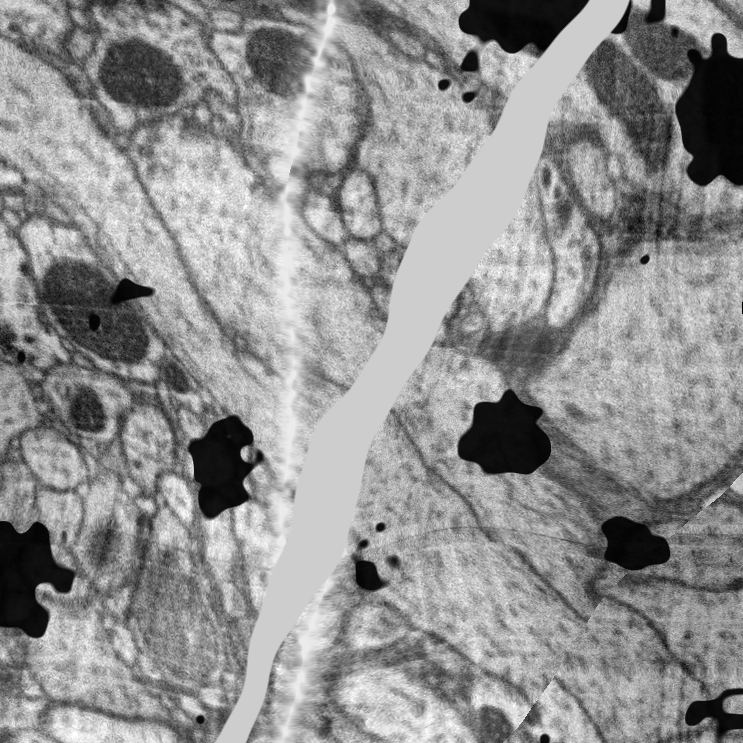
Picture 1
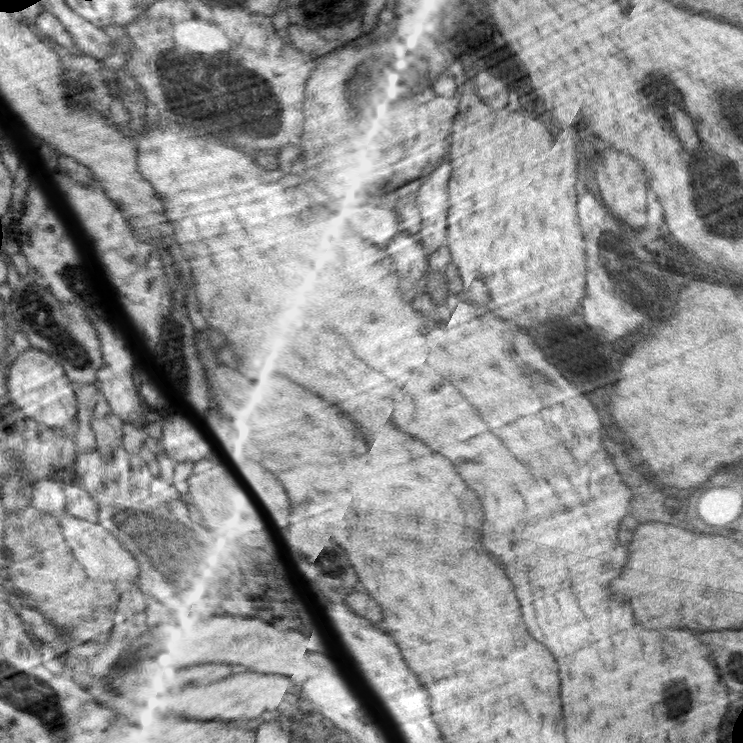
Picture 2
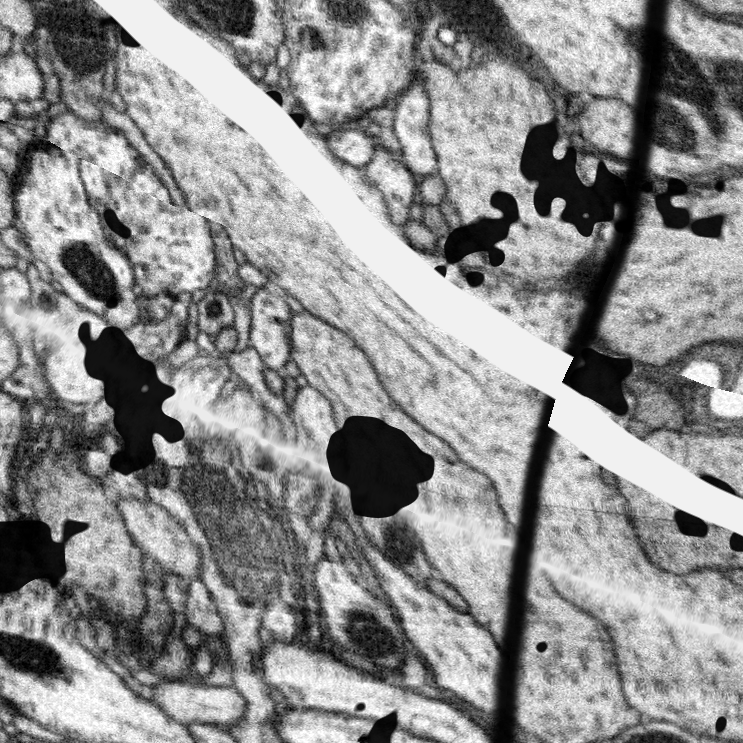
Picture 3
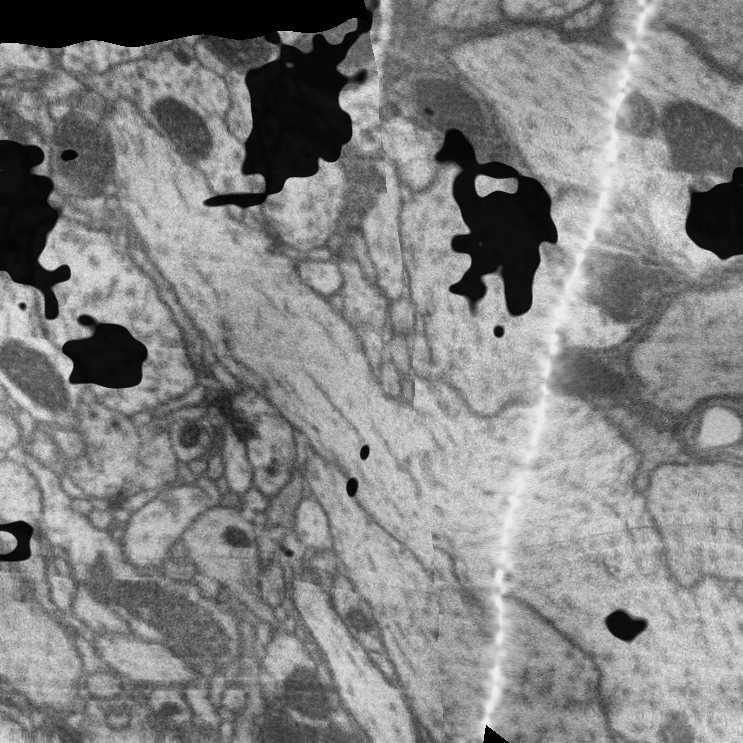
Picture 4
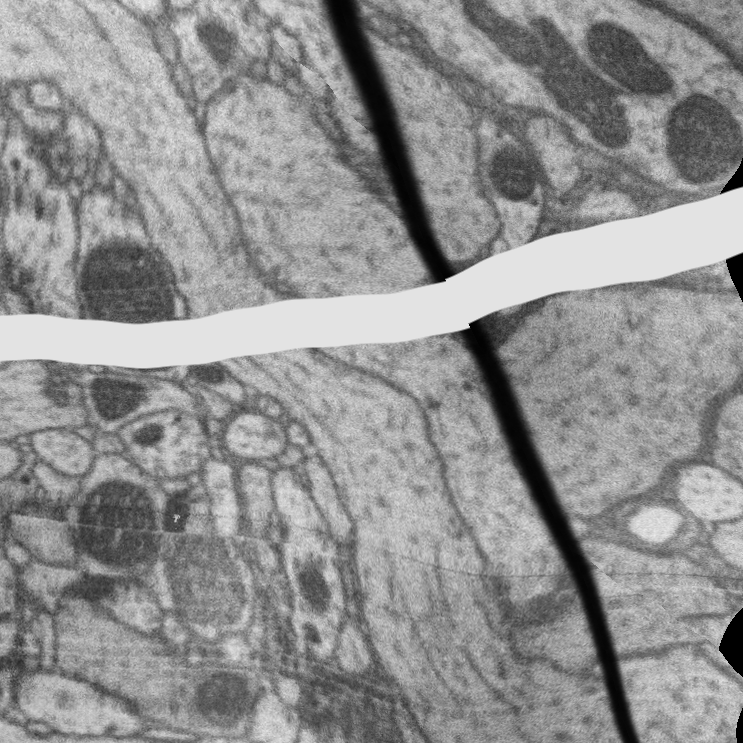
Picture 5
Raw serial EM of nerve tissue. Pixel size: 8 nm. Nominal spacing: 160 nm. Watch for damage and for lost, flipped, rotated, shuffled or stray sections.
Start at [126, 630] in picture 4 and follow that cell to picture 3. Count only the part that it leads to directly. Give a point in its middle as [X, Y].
[123, 480]

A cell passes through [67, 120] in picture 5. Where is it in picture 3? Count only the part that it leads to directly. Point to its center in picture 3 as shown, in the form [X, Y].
[15, 78]

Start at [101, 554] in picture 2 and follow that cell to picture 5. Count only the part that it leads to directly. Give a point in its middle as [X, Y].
[52, 540]

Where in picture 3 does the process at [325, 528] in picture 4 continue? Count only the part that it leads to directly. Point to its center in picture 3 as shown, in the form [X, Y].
[313, 415]

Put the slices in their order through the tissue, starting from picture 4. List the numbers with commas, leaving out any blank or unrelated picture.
4, 3, 2, 1, 5

